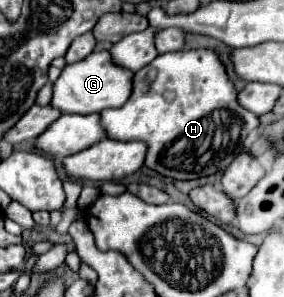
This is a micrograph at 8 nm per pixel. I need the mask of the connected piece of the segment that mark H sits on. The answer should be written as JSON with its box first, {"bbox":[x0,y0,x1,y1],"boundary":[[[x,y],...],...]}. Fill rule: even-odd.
{"bbox":[99,49,257,181],"boundary":[[[183,49],[155,57],[149,65],[133,75],[133,91],[119,109],[103,109],[99,113],[105,135],[115,141],[143,141],[147,145],[145,167],[179,181],[199,179],[225,171],[225,167],[241,153],[243,125],[257,127],[257,117],[235,101],[235,87],[225,75],[225,67],[211,49]]]}

